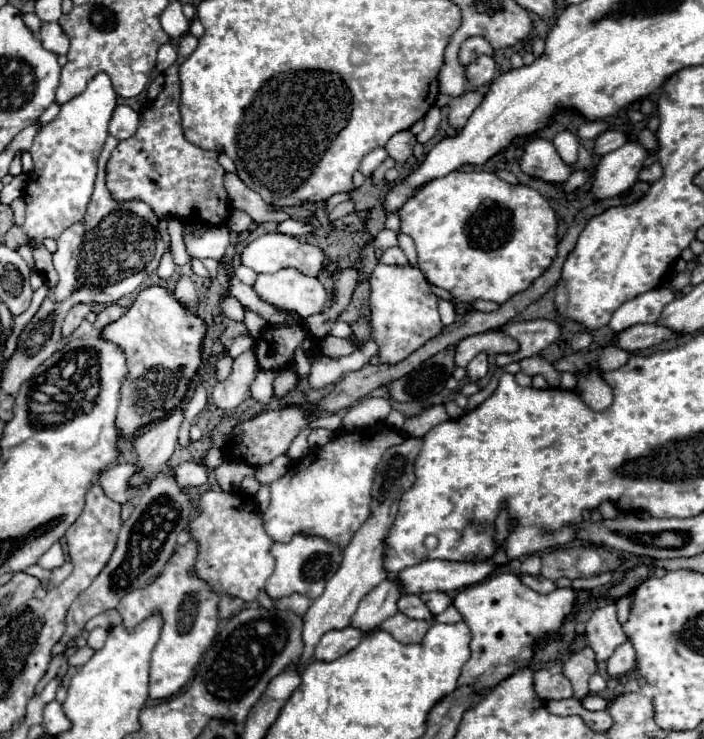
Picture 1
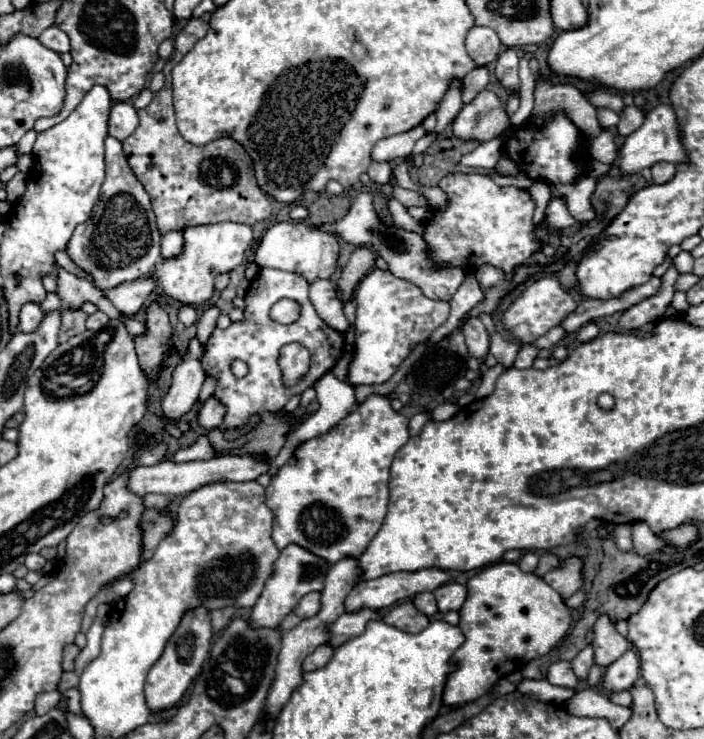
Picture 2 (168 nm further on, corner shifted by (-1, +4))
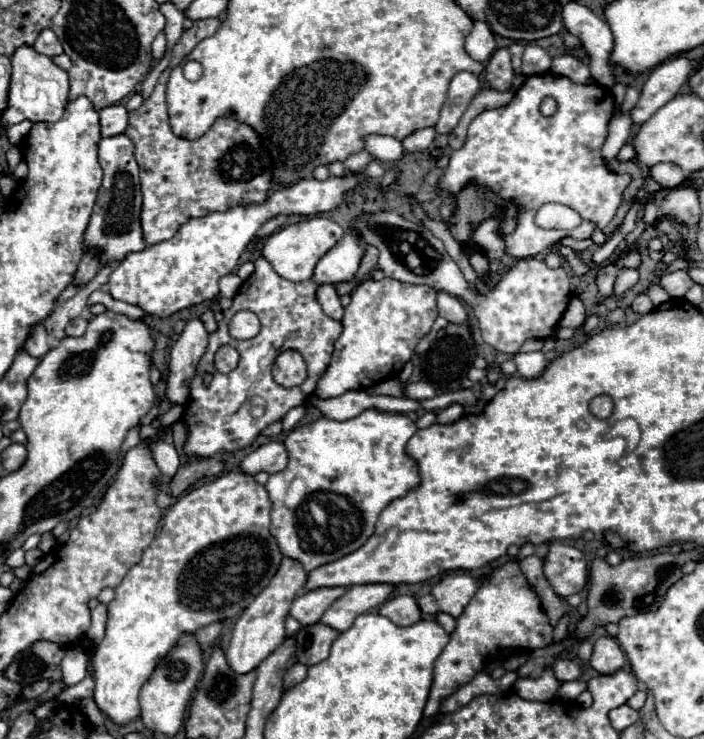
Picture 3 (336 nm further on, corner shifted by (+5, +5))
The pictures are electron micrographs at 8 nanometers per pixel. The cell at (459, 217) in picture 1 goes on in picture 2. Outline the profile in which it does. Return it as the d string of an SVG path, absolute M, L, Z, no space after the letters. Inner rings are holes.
M450 173L444 179L440 179L438 187L446 193L448 203L440 209L432 209L432 217L424 227L424 239L430 247L430 259L434 259L438 267L462 267L466 271L472 271L488 263L502 269L506 273L506 281L510 281L514 277L516 267L530 259L534 253L542 251L554 255L554 247L544 245L536 237L536 223L532 221L536 201L530 197L528 191L518 187L500 187L492 181L490 175L484 173Z

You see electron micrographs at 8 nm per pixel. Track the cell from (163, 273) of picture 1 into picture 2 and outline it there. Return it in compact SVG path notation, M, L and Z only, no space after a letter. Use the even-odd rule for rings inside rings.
M148 275L144 279L118 285L106 295L120 313L134 315L146 303L146 297L156 289L156 285L158 285L158 279L154 279L154 275Z

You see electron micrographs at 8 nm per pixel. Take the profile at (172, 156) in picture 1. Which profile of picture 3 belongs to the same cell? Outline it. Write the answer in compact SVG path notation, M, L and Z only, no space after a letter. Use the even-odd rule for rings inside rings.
M218 18L198 20L186 30L180 42L174 46L174 54L168 70L162 72L152 96L142 106L130 112L126 134L134 140L136 160L140 166L142 182L142 234L146 244L168 240L176 230L190 218L200 218L216 210L226 210L234 204L264 202L268 190L274 184L272 158L260 144L260 136L252 126L236 120L234 116L222 116L216 124L198 140L182 140L172 134L166 106L166 82L174 66L182 64L184 58L194 50L198 42L212 36L220 26Z

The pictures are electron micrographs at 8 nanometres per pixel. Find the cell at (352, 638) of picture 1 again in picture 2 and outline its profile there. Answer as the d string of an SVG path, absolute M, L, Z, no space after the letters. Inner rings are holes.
M326 643L320 645L320 647L316 647L314 653L310 653L310 655L304 659L302 669L304 669L304 671L314 671L314 669L324 667L324 665L330 661L332 653L334 653L334 647L326 647Z

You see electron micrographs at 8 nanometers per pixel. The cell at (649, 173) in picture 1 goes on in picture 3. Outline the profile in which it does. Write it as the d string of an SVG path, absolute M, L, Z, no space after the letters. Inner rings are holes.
M672 162L652 166L652 168L650 168L650 174L652 174L652 178L654 178L660 186L664 186L664 188L678 188L678 186L682 186L682 184L686 182L686 178L688 178L688 176L684 174L684 170L682 170L680 166L676 166L676 164L672 164Z

